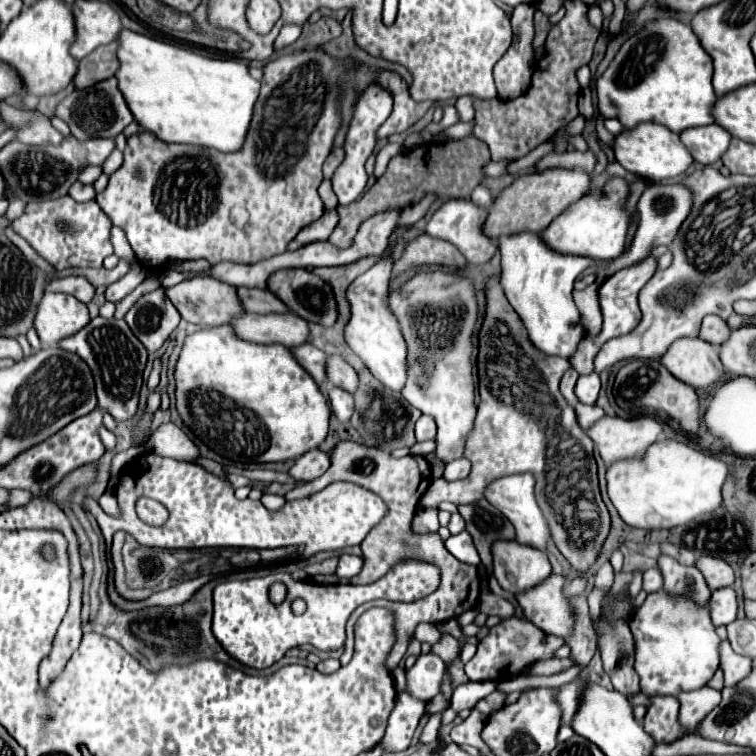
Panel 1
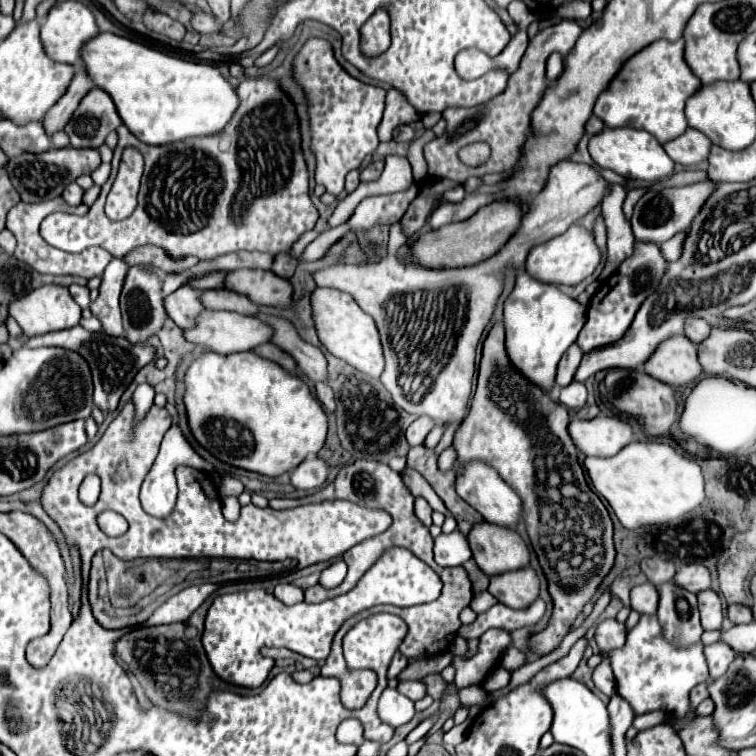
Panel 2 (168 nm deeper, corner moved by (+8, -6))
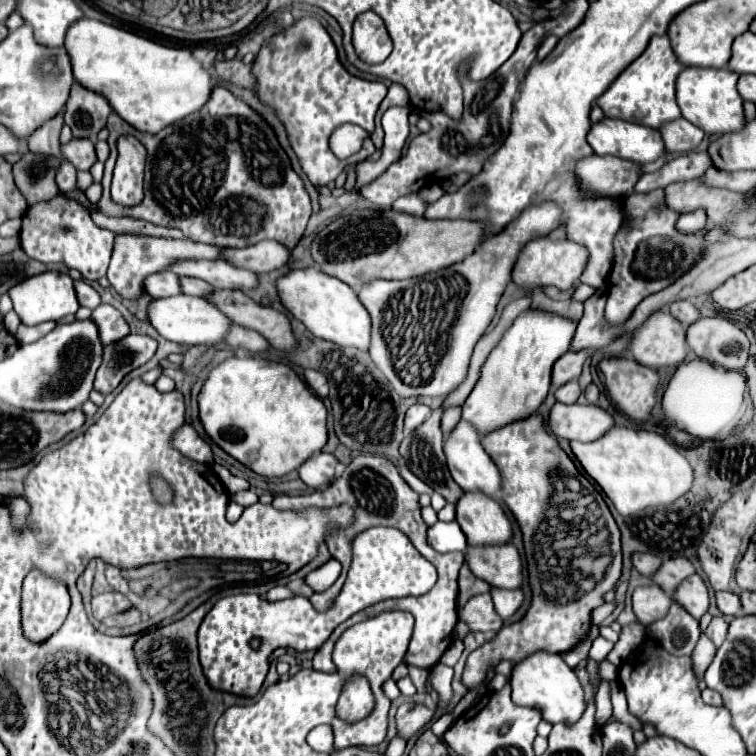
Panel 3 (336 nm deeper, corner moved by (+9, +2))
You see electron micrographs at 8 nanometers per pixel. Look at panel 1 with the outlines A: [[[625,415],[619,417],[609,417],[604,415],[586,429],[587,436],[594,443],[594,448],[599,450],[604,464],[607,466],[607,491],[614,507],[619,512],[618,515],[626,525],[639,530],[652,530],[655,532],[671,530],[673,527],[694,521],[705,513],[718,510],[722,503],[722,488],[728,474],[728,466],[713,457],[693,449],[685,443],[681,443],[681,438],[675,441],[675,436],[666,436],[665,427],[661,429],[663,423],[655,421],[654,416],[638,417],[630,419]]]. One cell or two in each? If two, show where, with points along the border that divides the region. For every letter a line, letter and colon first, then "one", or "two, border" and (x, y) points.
A: two, border (666, 436), (655, 440), (640, 456), (616, 460), (607, 466)

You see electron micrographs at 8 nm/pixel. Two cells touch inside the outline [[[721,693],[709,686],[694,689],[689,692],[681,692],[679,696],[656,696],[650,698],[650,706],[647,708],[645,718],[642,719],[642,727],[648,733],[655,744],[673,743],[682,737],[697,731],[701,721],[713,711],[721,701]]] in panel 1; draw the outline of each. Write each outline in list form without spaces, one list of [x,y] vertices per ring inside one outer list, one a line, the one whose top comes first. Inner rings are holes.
[[[709,686],[694,689],[689,692],[681,692],[676,696],[679,701],[679,723],[691,734],[697,731],[701,721],[713,711],[721,701],[721,693]]]
[[[656,696],[651,697],[650,701],[642,727],[655,744],[671,744],[688,735],[679,723],[680,706],[676,696]]]

